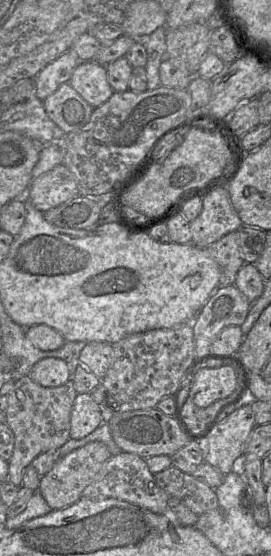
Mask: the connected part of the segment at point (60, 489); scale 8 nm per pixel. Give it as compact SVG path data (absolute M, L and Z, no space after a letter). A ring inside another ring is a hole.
M89 442L58 459L53 468L41 478L38 491L52 510L64 509L81 499L82 492L93 481L111 455L104 443Z

